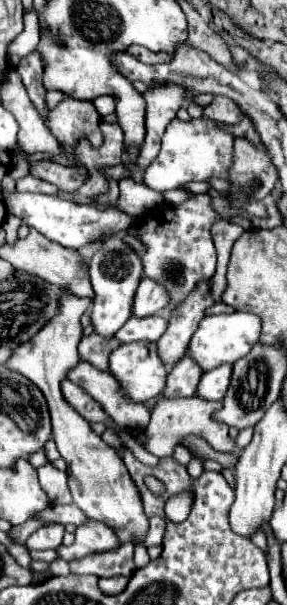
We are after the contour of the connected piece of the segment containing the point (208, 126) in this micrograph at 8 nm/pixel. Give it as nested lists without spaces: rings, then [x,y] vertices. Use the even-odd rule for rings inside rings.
[[[204,116],[190,122],[174,118],[162,136],[160,154],[144,170],[144,184],[156,192],[166,192],[192,180],[228,178],[228,168],[232,164],[232,142],[234,138],[230,134],[220,130],[212,120]]]

